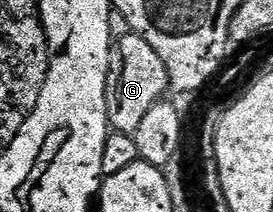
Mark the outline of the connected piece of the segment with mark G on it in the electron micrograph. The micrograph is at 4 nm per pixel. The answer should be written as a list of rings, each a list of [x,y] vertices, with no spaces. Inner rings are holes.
[[[130,32],[115,42],[106,79],[108,124],[115,132],[136,134],[150,107],[161,104],[165,100],[164,92],[169,92],[169,89],[166,63],[162,63],[146,39]]]

